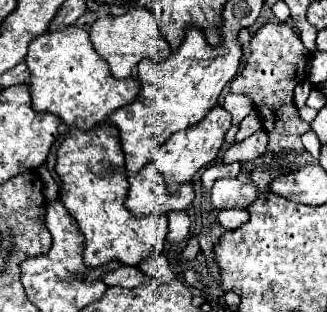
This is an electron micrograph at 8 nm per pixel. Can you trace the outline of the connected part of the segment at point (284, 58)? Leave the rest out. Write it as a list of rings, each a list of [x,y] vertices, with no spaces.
[[[265,23],[257,29],[251,39],[251,55],[243,67],[243,71],[231,81],[233,93],[247,93],[259,115],[263,117],[263,127],[269,135],[269,153],[273,155],[301,155],[303,143],[301,135],[309,131],[309,123],[301,121],[297,113],[297,105],[293,101],[293,89],[297,87],[297,79],[307,77],[307,59],[311,53],[303,47],[299,35],[287,23]]]

